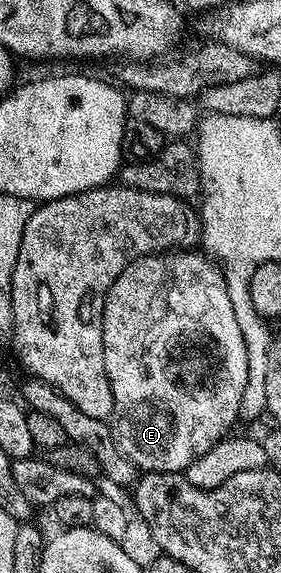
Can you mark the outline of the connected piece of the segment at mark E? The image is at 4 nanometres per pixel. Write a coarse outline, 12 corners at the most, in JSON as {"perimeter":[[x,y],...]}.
{"perimeter":[[206,252],[103,308],[111,434],[183,473],[238,422],[246,347]]}

